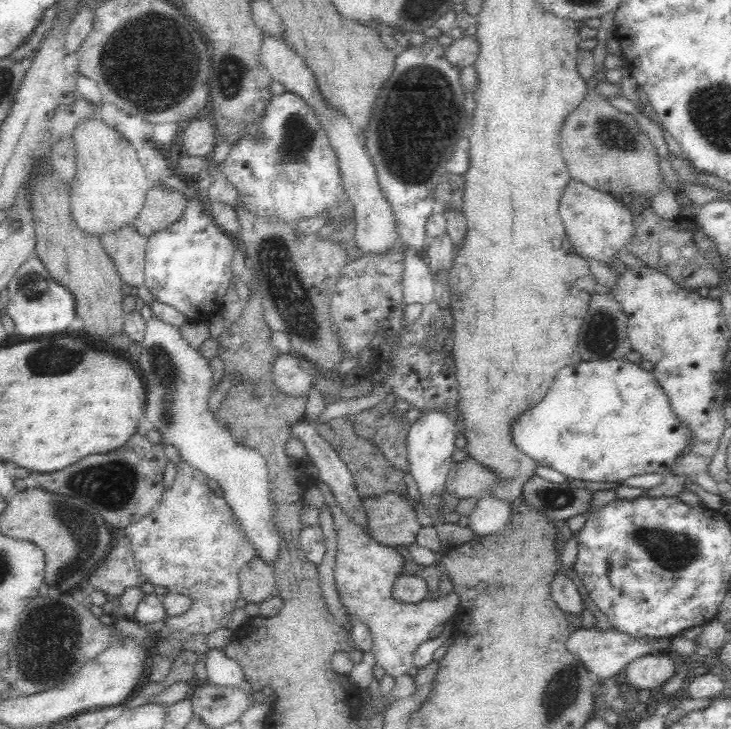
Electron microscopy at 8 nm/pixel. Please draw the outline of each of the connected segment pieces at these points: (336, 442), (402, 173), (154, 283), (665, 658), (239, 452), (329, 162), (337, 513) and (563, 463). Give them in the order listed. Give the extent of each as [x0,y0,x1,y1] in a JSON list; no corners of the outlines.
[[316,415,407,499],[364,39,471,254],[144,199,235,322],[626,652,678,691],[136,316,281,565],[220,90,355,232],[312,478,459,678],[510,360,689,483]]

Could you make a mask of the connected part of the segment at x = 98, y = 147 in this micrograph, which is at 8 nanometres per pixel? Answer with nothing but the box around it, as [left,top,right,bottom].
[70,114,152,238]

